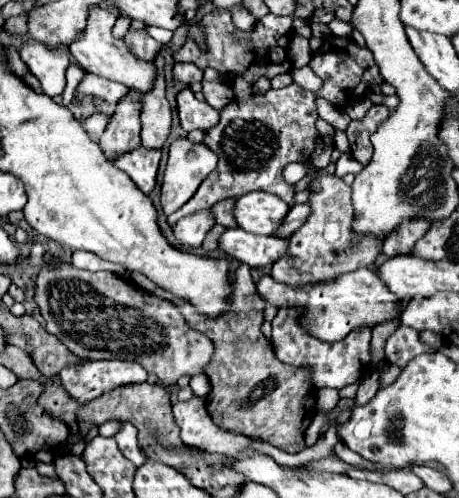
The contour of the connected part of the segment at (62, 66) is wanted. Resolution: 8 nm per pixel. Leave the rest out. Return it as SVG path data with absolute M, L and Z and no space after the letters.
M30 35L22 37L20 57L30 69L30 73L40 81L42 91L48 97L60 95L64 91L66 67L70 65L70 53L64 47L48 47L38 43Z

